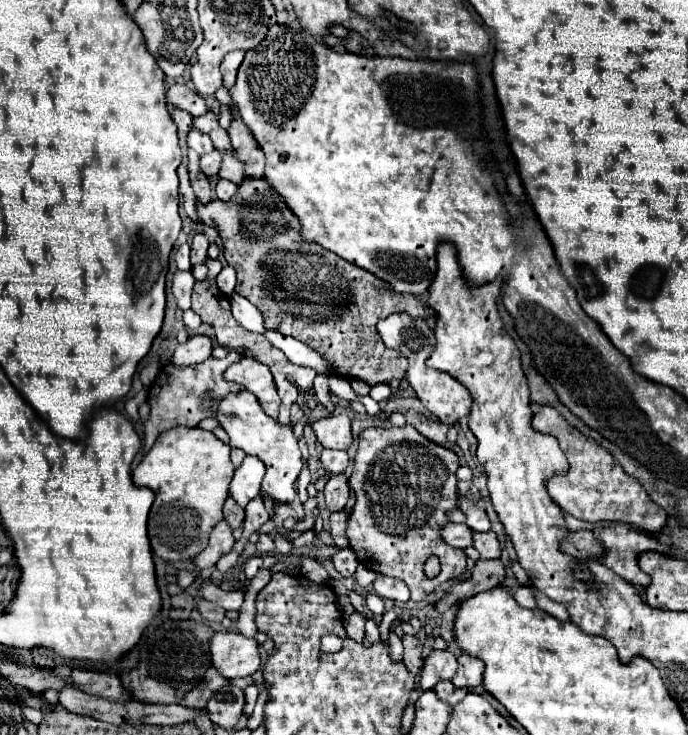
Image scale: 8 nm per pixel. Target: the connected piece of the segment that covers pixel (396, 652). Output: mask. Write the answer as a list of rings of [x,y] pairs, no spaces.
[[[389,631],[389,643],[391,643],[391,659],[401,661],[403,645],[401,645],[401,639],[395,635],[395,631]]]

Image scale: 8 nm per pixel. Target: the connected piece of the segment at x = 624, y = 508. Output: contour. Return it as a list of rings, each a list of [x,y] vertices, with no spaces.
[[[541,407],[533,417],[533,429],[539,433],[555,435],[559,441],[559,447],[567,455],[569,461],[569,473],[563,477],[553,477],[549,481],[549,495],[557,505],[571,513],[573,517],[587,521],[587,523],[599,523],[599,521],[621,521],[621,523],[633,523],[635,527],[651,533],[659,533],[667,525],[667,513],[665,509],[657,507],[647,491],[641,487],[641,483],[633,477],[629,477],[621,465],[611,457],[609,451],[605,451],[601,445],[597,445],[593,439],[579,433],[575,427],[571,427],[553,407]]]

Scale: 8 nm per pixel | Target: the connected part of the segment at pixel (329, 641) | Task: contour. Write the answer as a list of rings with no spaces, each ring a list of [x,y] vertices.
[[[334,634],[326,635],[321,640],[321,651],[323,653],[338,652],[343,644],[343,640]]]

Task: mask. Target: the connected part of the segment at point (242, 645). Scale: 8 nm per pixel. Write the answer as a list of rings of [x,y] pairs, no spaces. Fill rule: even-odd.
[[[233,631],[213,635],[211,659],[213,665],[229,679],[253,675],[261,667],[259,643]]]

